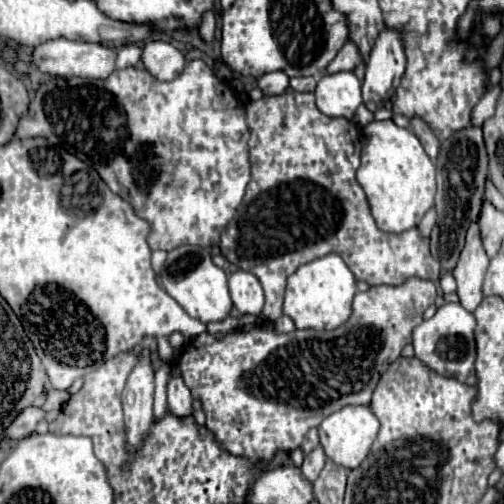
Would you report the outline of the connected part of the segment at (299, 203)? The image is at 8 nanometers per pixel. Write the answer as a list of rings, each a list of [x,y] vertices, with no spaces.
[[[292,88],[280,96],[264,96],[246,106],[248,126],[250,126],[250,162],[252,178],[246,188],[246,196],[238,206],[234,220],[226,226],[220,238],[222,256],[238,266],[240,270],[252,270],[258,276],[266,304],[262,318],[272,322],[282,316],[284,288],[286,280],[294,270],[314,258],[326,256],[330,252],[340,254],[350,266],[358,280],[370,286],[390,284],[400,286],[408,278],[424,278],[436,282],[440,278],[440,266],[430,254],[430,238],[422,236],[418,228],[410,228],[400,234],[382,232],[370,214],[370,204],[362,186],[356,180],[356,170],[360,166],[360,146],[352,136],[350,122],[344,118],[324,118],[314,104],[314,94],[294,92]]]

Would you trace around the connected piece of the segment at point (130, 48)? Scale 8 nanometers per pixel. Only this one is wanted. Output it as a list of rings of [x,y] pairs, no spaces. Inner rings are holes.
[[[126,44],[122,48],[116,50],[118,58],[116,58],[116,68],[122,70],[122,68],[128,68],[128,66],[136,66],[140,62],[140,54],[142,54],[142,48],[138,44]]]

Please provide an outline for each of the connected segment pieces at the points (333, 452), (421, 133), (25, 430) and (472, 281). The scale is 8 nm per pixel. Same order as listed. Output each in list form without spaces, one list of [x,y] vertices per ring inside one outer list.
[[[344,406],[342,410],[324,418],[318,430],[320,430],[320,444],[324,446],[326,456],[330,460],[338,462],[340,466],[346,466],[352,470],[352,468],[358,468],[362,464],[362,460],[368,456],[368,452],[378,436],[380,422],[374,416],[374,412],[370,410],[370,406]]]
[[[410,118],[412,122],[412,132],[418,136],[418,140],[422,142],[426,154],[436,160],[438,152],[440,152],[440,140],[436,138],[436,134],[430,130],[430,126],[426,126],[426,122],[422,122],[420,118]]]
[[[34,406],[22,410],[22,412],[14,418],[14,422],[6,428],[6,438],[8,438],[8,440],[20,440],[20,438],[30,436],[30,434],[34,432],[36,424],[38,424],[44,416],[46,416],[46,412],[40,410],[40,408],[34,408]]]
[[[474,220],[468,228],[466,234],[466,246],[460,254],[458,266],[454,268],[454,278],[458,282],[458,298],[460,304],[474,312],[476,306],[482,302],[482,282],[484,282],[484,274],[488,268],[490,258],[486,256],[486,250],[482,246],[480,240],[480,228],[478,228],[478,220]]]

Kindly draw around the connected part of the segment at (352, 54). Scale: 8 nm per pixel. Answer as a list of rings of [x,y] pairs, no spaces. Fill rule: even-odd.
[[[348,40],[342,46],[342,50],[336,54],[336,58],[328,64],[326,72],[334,74],[334,72],[342,72],[342,70],[354,70],[360,62],[362,62],[362,56],[358,52],[358,46],[352,40]]]

